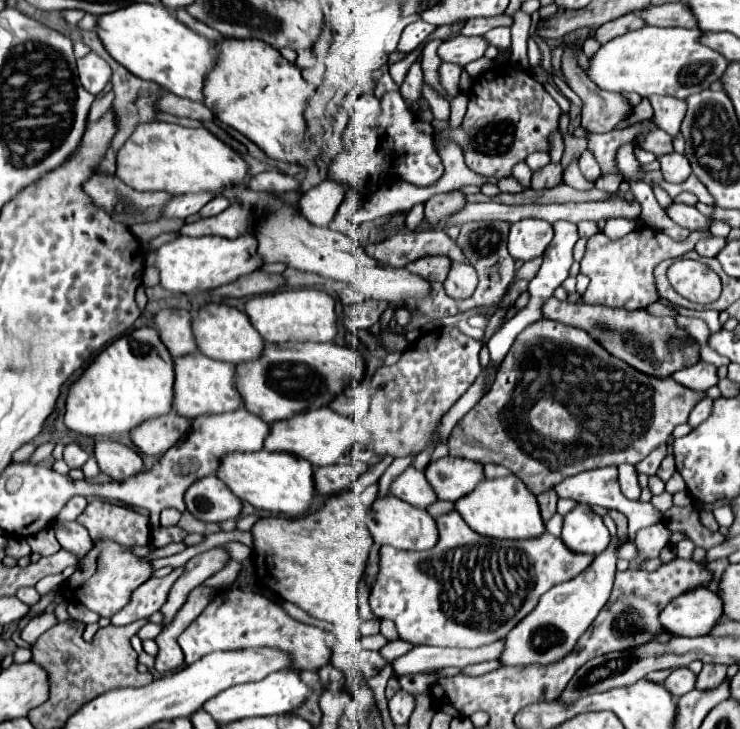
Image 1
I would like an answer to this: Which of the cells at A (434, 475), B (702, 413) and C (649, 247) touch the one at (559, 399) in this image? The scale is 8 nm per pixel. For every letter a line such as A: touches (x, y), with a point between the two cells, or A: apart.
A: touches (465, 458)
B: touches (693, 408)
C: apart

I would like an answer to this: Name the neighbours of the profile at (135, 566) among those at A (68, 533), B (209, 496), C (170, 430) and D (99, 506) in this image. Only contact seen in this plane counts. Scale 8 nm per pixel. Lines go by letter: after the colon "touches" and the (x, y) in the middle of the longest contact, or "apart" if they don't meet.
A: touches (88, 552)
B: apart
C: apart
D: touches (111, 540)

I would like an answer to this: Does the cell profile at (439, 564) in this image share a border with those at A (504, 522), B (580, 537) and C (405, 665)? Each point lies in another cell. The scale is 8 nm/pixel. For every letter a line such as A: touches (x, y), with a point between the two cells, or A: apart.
A: touches (493, 536)
B: touches (573, 550)
C: touches (459, 647)

